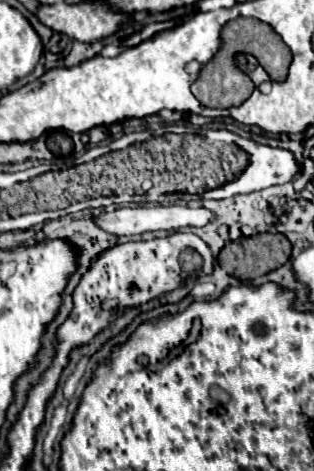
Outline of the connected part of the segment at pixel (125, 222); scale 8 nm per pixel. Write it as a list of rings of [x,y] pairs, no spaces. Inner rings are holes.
[[[135,205],[135,207],[119,207],[113,211],[103,211],[99,217],[95,217],[95,223],[111,233],[111,235],[135,235],[135,233],[147,233],[147,231],[177,231],[181,227],[203,227],[211,221],[211,213],[207,209],[191,209],[191,207],[179,207],[179,205]]]

